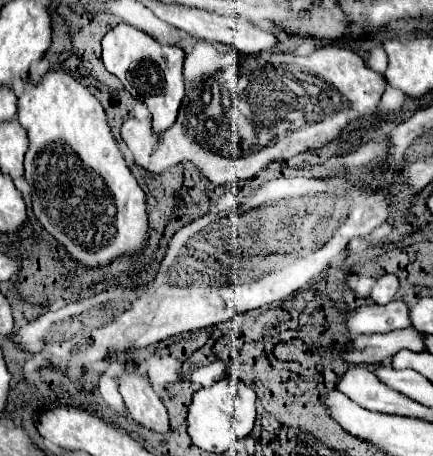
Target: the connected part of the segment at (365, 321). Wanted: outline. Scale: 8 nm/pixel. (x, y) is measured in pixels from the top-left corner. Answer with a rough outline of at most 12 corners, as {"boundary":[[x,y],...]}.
{"boundary":[[405,301],[357,307],[347,315],[353,335],[411,327]]}

